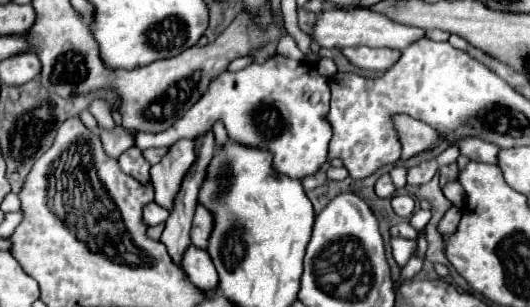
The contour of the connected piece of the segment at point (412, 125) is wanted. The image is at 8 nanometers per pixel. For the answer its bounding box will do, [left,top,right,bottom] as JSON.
[395,115,439,161]

